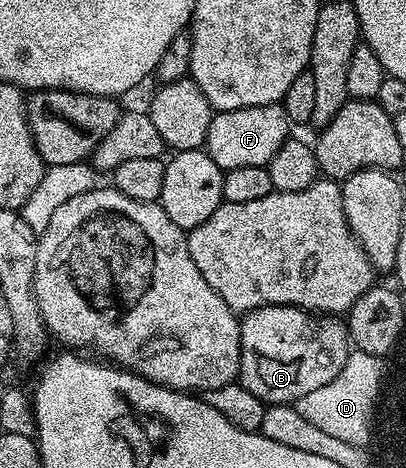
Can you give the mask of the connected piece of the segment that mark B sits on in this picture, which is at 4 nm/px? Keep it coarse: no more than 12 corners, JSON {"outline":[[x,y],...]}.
{"outline":[[262,307],[239,324],[238,382],[293,405],[341,373],[346,322]]}

